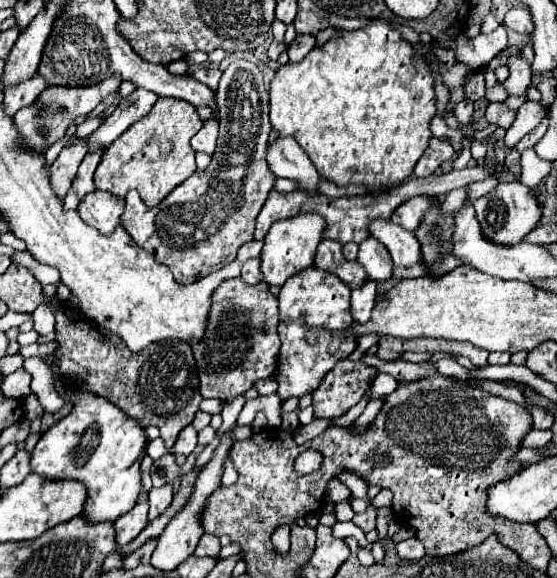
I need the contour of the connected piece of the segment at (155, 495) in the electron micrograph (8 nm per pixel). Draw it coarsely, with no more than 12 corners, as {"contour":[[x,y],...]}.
{"contour":[[172,485],[148,495],[148,521],[160,517],[172,503]]}

